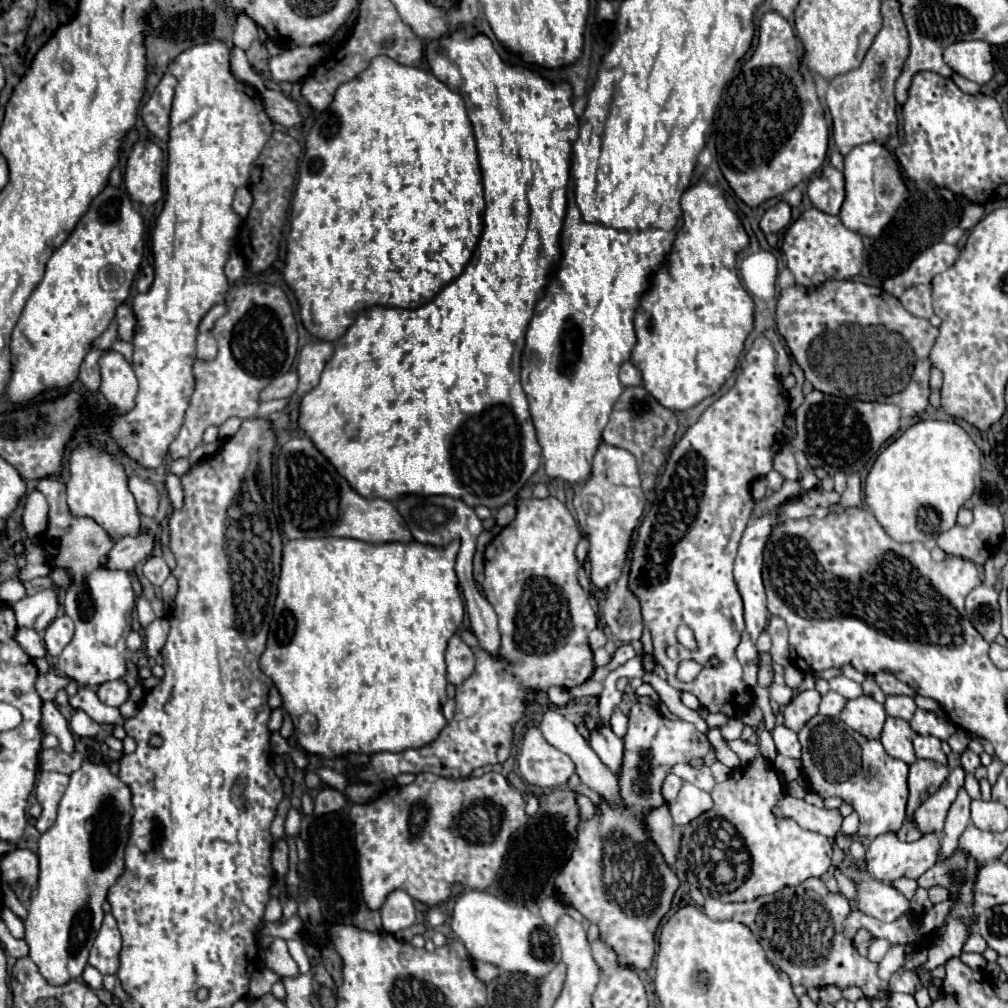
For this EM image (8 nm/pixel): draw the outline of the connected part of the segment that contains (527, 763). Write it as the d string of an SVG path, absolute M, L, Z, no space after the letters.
M530 727L518 755L518 771L530 785L556 787L566 785L574 773L574 763L566 753L552 747L538 727Z

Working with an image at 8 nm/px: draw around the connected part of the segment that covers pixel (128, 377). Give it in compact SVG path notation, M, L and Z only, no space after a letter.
M112 349L104 351L98 365L102 375L100 393L106 397L106 401L112 403L118 413L126 413L128 409L132 409L138 391L138 381L132 365L124 359L124 355Z

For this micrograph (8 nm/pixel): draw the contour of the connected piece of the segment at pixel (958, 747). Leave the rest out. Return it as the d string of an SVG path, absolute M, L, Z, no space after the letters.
M959 728L957 732L948 739L947 742L953 752L962 754L968 747L970 741L970 735L963 729Z

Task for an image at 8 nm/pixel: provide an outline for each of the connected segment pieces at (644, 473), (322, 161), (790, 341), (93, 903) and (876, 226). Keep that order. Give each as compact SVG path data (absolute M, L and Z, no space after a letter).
M624 387L622 395L614 403L610 421L606 429L602 431L602 441L612 447L626 449L636 457L640 479L642 479L642 489L650 491L654 489L658 473L670 455L676 431L678 431L676 411L662 407L644 387Z
M388 57L372 59L370 67L364 69L356 79L338 87L332 105L316 117L308 137L306 137L306 153L300 159L300 175L296 193L290 209L290 235L286 241L286 265L284 265L284 281L294 291L300 305L300 319L306 331L320 341L336 341L340 339L348 327L354 323L356 315L368 307L398 307L398 309L416 309L432 301L438 291L442 291L448 283L452 283L464 271L470 261L476 243L482 235L484 215L484 193L482 193L482 173L476 155L476 141L472 133L472 125L466 115L464 99L460 93L448 89L442 81L438 81L432 73L420 67L396 65L396 61L388 61Z
M826 281L824 287L794 285L782 289L778 297L776 329L814 389L860 401L894 403L902 409L902 417L914 417L926 411L930 395L928 377L932 367L928 355L938 337L938 329L926 319L910 315L892 293L856 281Z
M84 761L82 767L70 775L70 785L60 801L56 823L40 837L40 879L24 921L24 941L30 947L30 959L50 985L64 985L72 979L78 979L88 963L88 951L104 919L102 903L106 901L108 889L114 885L116 877L120 877L124 871L124 845L128 843L128 825L132 819L130 799L132 793L128 785L124 785L118 775L112 775L108 765Z
M864 143L844 157L846 199L840 209L840 221L846 229L870 239L878 239L886 225L894 219L898 207L910 197L908 185L896 157L880 143Z

